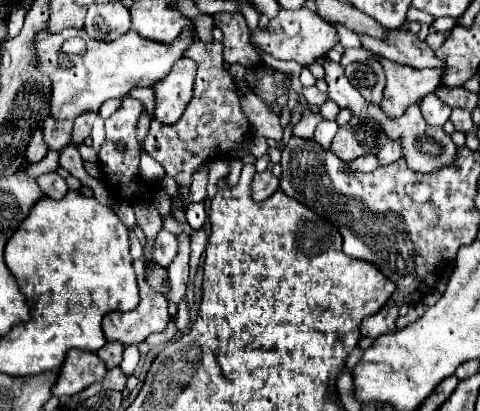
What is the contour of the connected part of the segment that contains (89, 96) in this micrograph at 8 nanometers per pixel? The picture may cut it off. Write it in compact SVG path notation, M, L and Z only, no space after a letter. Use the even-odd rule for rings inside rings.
M194 24L186 26L172 44L146 40L146 38L138 36L138 32L134 32L134 30L122 34L114 42L96 42L90 36L86 36L86 30L76 30L76 28L64 30L62 34L40 32L36 36L38 68L42 72L48 72L48 76L52 80L52 116L56 120L74 120L76 116L80 116L84 112L98 112L106 100L122 98L136 86L156 84L158 80L168 76L174 62L178 58L182 58L184 50L192 42L194 42ZM74 36L84 38L88 44L88 50L84 56L70 56L70 62L74 62L70 68L60 68L58 54L60 54L62 42L68 38L74 38Z

